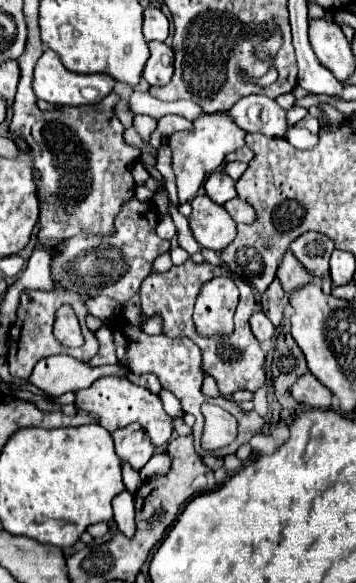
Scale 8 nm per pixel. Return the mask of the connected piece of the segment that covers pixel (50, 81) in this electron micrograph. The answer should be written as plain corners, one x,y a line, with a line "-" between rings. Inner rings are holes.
45,48
43,56
35,64
35,78
33,78
33,90
37,98
59,104
59,106
81,106
83,88
93,88
99,92
97,100
107,96
115,88
115,80
107,74
75,74
69,72
59,56

